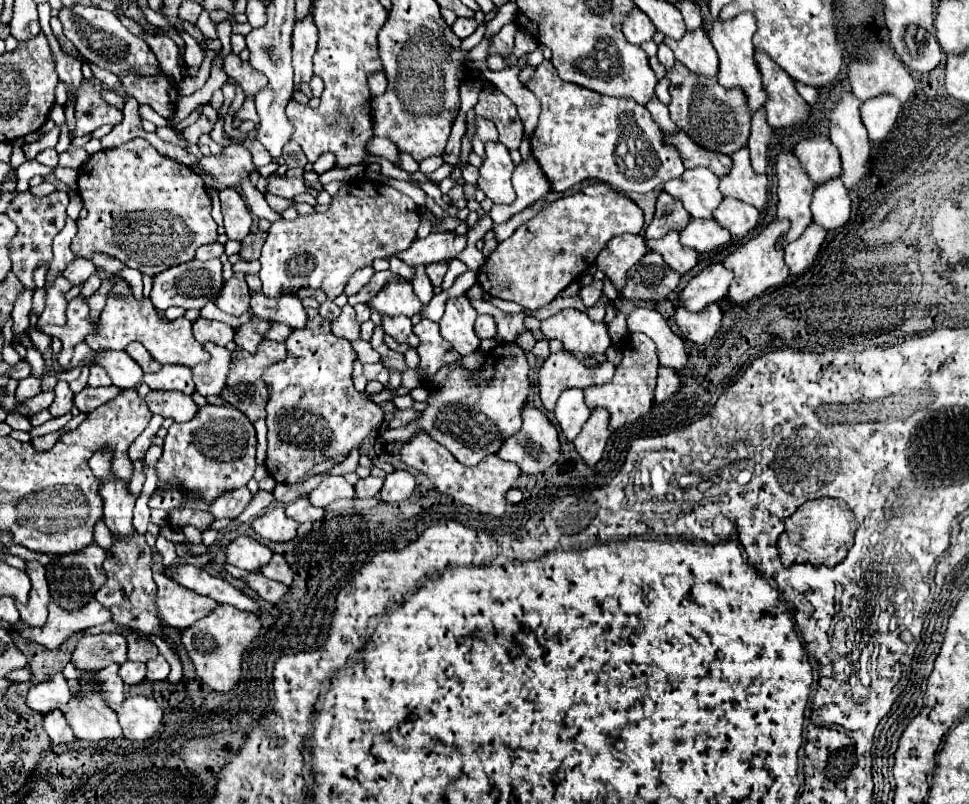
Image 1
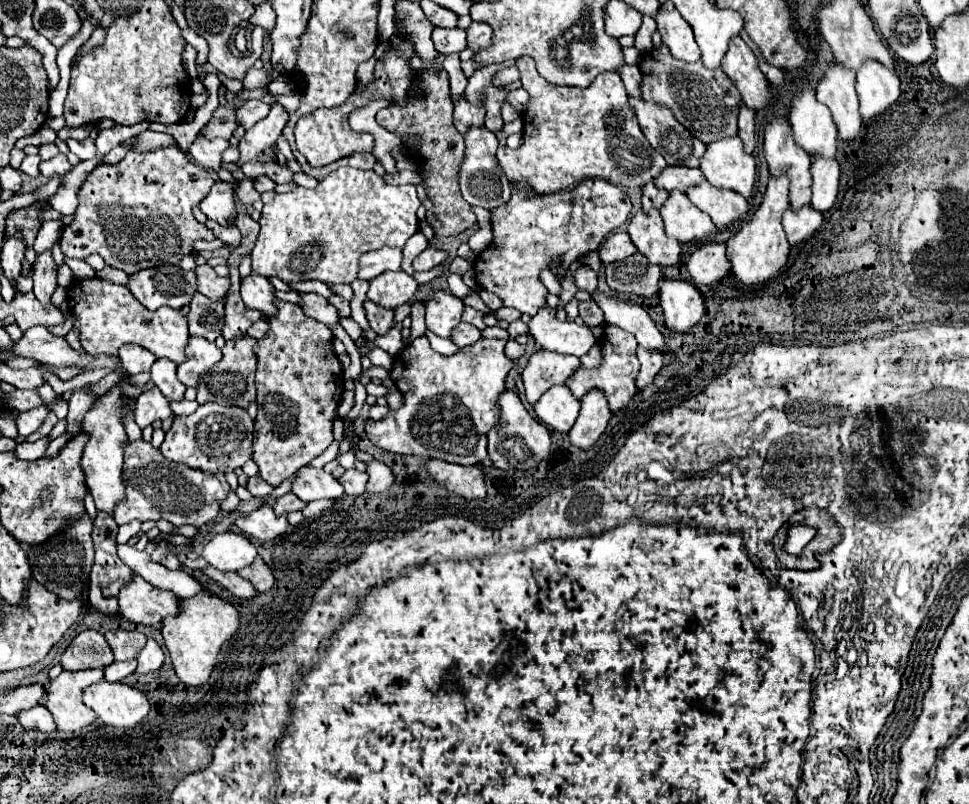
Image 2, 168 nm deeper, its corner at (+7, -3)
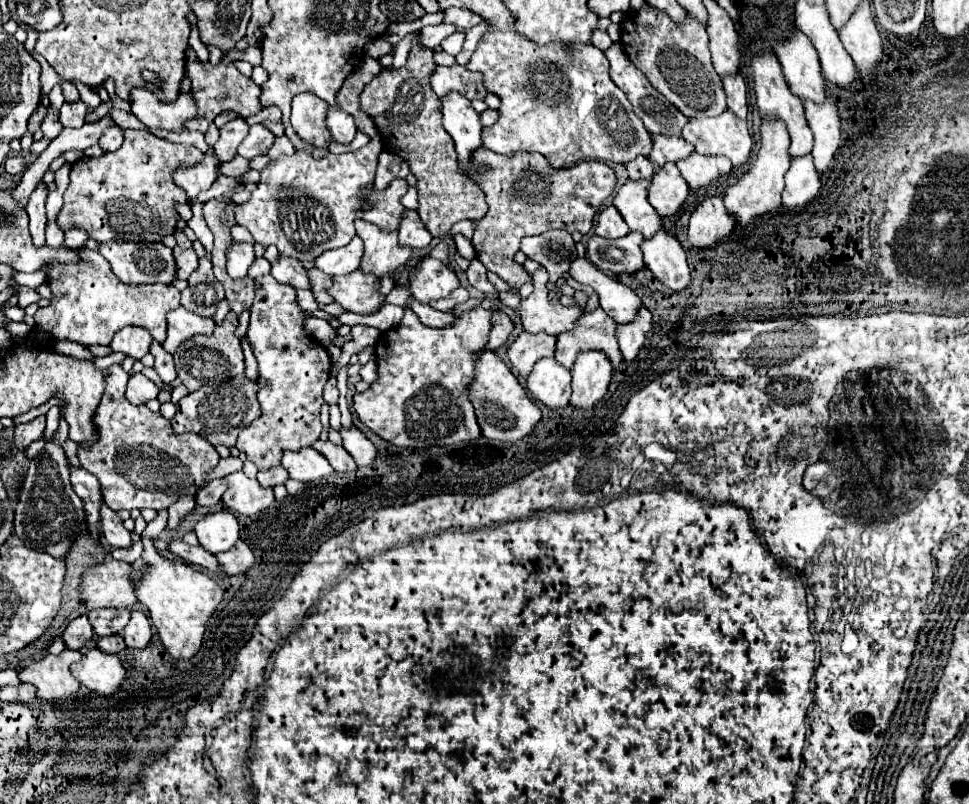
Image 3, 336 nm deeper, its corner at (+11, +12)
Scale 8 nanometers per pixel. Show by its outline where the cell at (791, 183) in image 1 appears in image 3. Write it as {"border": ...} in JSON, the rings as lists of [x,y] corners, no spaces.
{"border":[[[773,52],[757,54],[755,58],[751,58],[751,68],[753,68],[753,82],[755,82],[755,94],[757,94],[759,112],[761,114],[769,114],[769,116],[781,116],[785,120],[789,136],[791,136],[789,154],[793,158],[809,154],[811,148],[813,148],[813,134],[809,130],[805,114],[803,114],[803,102],[797,96],[793,96],[793,92],[785,84],[785,78],[783,78],[783,72],[781,72],[781,64],[775,58],[775,54]]]}

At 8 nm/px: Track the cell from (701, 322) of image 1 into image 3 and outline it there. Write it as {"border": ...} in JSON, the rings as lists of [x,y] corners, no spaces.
{"border":[[[665,228],[657,232],[657,236],[645,238],[641,242],[641,250],[645,256],[645,266],[659,278],[665,286],[675,292],[681,292],[689,286],[689,266],[687,254],[677,240],[677,236],[669,234]]]}

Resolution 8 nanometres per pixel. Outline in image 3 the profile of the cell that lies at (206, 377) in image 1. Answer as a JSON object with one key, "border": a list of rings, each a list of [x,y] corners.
{"border":[[[179,306],[173,312],[169,312],[169,316],[167,316],[167,340],[163,342],[163,346],[167,352],[173,354],[183,340],[187,340],[189,336],[195,336],[195,334],[209,334],[209,332],[213,332],[213,326],[215,324],[211,318],[197,316],[189,310],[185,310],[183,306]]]}

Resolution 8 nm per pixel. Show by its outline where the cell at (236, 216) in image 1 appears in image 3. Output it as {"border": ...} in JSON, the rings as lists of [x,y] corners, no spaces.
{"border":[[[203,154],[203,160],[199,164],[191,168],[177,168],[173,172],[173,180],[189,198],[195,198],[215,182],[217,166],[219,160],[213,154]]]}

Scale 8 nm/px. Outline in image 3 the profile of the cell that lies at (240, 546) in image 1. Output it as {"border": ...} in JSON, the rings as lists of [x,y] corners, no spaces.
{"border":[[[229,510],[205,514],[193,530],[199,538],[199,544],[211,554],[225,552],[239,540],[239,524]]]}

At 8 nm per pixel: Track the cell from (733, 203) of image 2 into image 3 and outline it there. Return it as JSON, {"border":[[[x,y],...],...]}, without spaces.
{"border":[[[693,152],[689,158],[679,160],[677,168],[681,170],[681,176],[687,180],[687,184],[697,190],[717,182],[721,176],[729,176],[733,166],[725,156],[701,156]]]}

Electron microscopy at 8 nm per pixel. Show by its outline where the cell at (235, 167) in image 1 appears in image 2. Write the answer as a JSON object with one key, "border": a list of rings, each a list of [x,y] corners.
{"border":[[[197,137],[195,143],[191,145],[191,155],[193,159],[205,167],[207,171],[219,171],[223,167],[223,161],[221,161],[221,155],[223,151],[229,147],[229,141],[209,141],[205,137]]]}

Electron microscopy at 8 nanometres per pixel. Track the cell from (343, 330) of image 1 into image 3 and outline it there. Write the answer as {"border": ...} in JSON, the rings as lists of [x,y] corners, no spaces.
{"border":[[[277,256],[277,260],[271,264],[271,276],[281,282],[289,284],[293,288],[309,288],[307,270],[299,264],[299,260],[293,260],[291,256]]]}

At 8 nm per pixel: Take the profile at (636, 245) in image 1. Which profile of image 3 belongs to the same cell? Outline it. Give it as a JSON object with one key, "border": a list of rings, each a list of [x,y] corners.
{"border":[[[607,204],[599,214],[599,220],[597,220],[597,226],[595,226],[595,234],[601,236],[601,238],[623,238],[629,232],[631,230],[625,224],[623,216],[617,212],[617,208],[613,204]]]}

